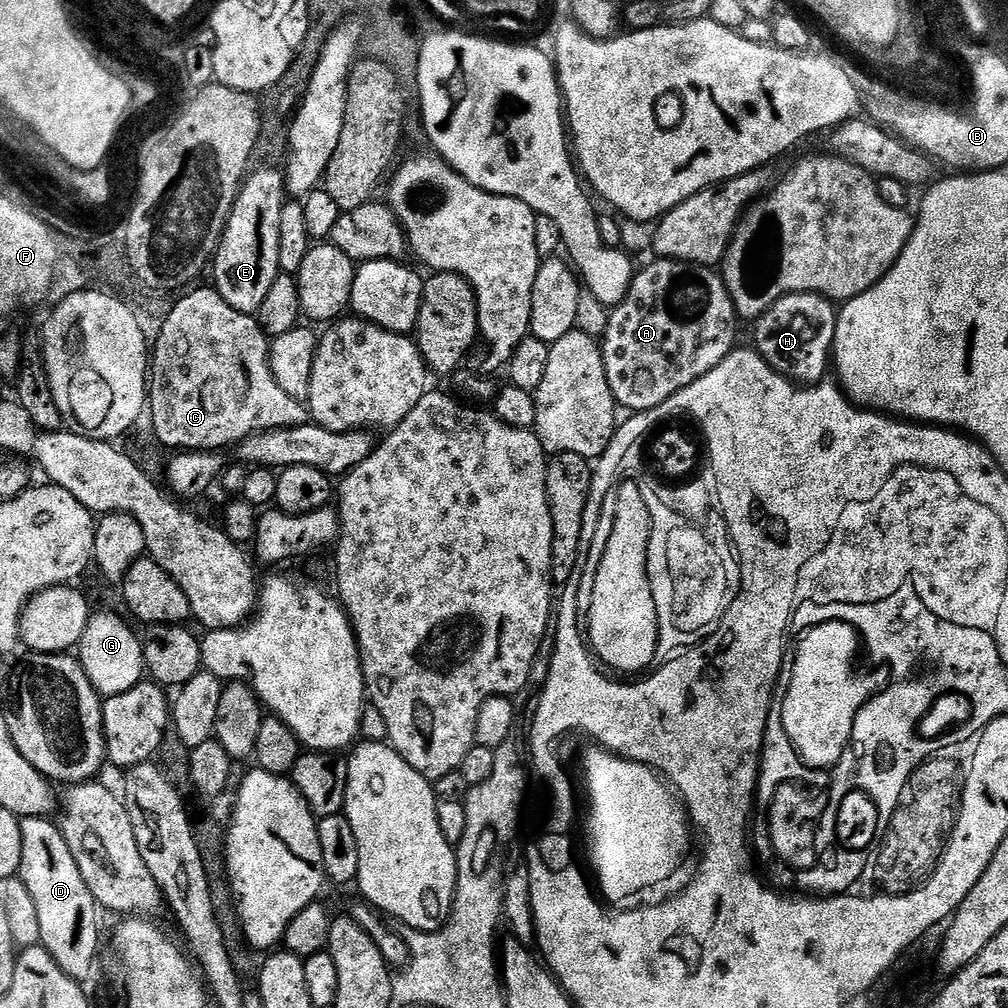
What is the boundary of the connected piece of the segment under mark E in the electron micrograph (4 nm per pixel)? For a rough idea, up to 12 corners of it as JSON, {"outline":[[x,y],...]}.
{"outline":[[279,167],[245,179],[216,247],[217,292],[259,313],[278,262]]}

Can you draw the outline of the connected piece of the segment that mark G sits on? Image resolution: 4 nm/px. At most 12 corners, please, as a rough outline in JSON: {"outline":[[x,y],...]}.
{"outline":[[93,611],[78,659],[101,698],[145,679],[127,619]]}

